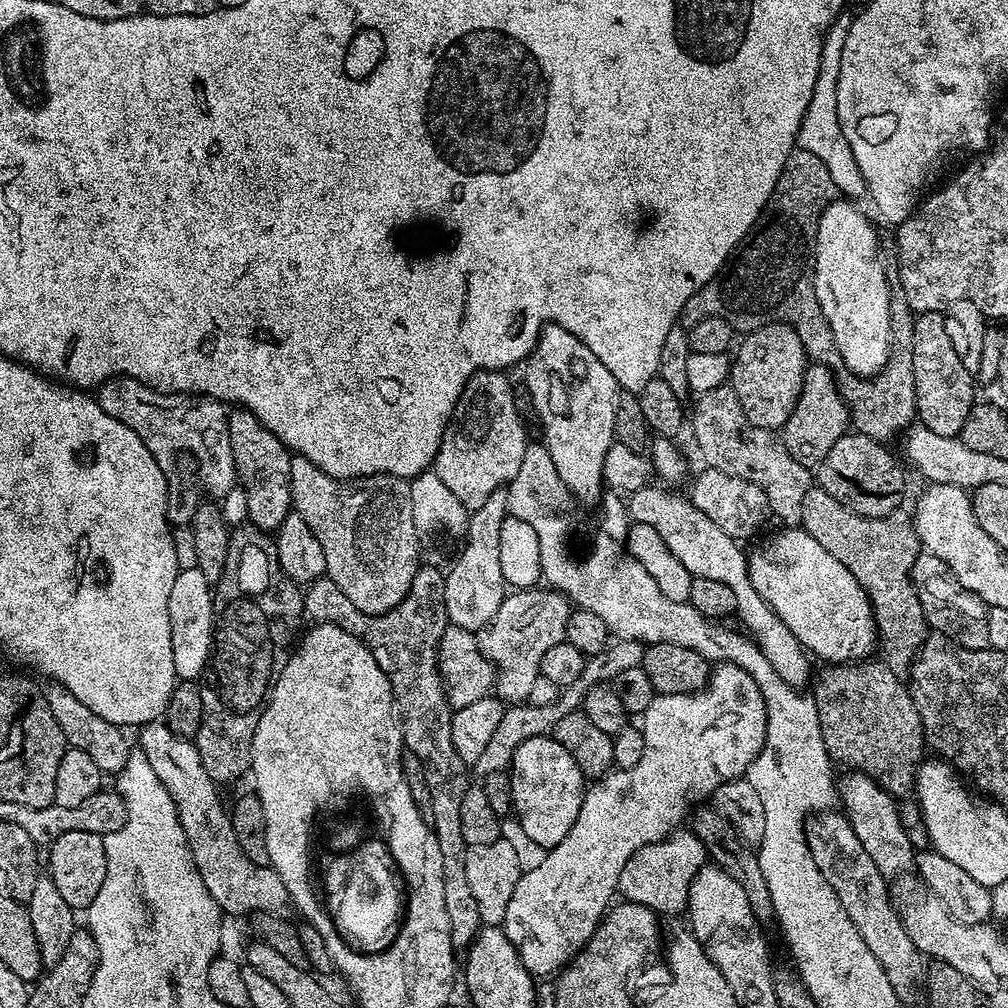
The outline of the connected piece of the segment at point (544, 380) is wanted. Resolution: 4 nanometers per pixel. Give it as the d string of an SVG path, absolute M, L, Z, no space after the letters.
M545 324L540 331L536 348L523 365L524 384L528 387L528 396L544 423L542 442L548 448L550 458L554 462L554 470L558 470L558 478L572 492L577 501L595 505L601 499L604 484L604 463L606 450L614 443L614 402L618 385L614 374L594 358L590 346L586 346L570 330L562 330L560 324Z

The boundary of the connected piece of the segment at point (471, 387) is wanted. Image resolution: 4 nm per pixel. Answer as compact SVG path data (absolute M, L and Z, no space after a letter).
M485 370L469 378L436 455L436 476L446 482L450 494L469 510L482 506L490 494L501 491L512 481L530 443L516 409L512 384L504 376L507 375L500 370Z

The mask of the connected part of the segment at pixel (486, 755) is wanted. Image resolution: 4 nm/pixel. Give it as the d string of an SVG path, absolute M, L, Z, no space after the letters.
M616 640L611 646L604 649L597 656L590 656L585 659L584 673L574 686L563 689L552 704L536 705L529 702L514 704L505 707L502 722L498 722L497 729L494 730L493 737L490 738L486 750L479 755L474 765L474 772L477 777L483 778L494 771L505 770L512 763L512 755L522 746L524 740L529 740L535 736L547 736L552 731L552 727L566 718L566 714L577 711L584 703L584 695L599 684L606 684L615 681L615 678L622 670L638 668L644 662L645 645L638 640Z

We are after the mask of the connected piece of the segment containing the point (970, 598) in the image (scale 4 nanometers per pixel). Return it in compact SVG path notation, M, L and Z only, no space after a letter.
M921 550L918 558L914 558L912 567L912 585L918 594L918 602L922 602L924 616L928 619L929 629L949 636L962 648L978 650L989 647L987 638L988 608L972 592L968 592L952 577L942 558L938 554L930 554Z

